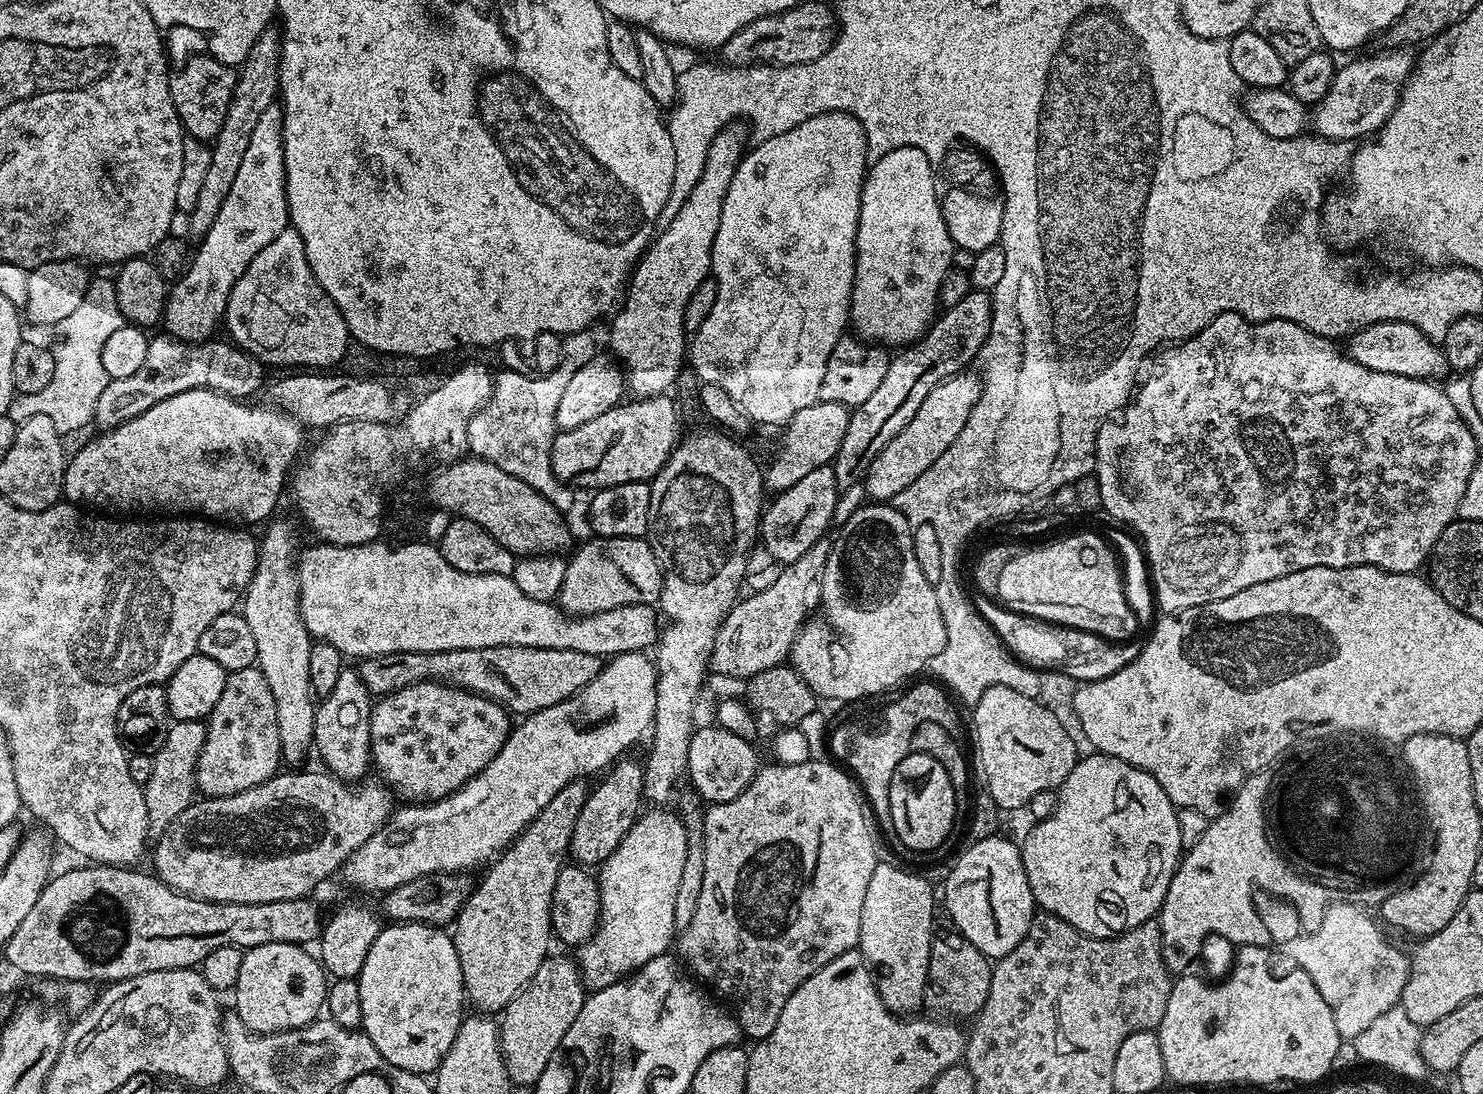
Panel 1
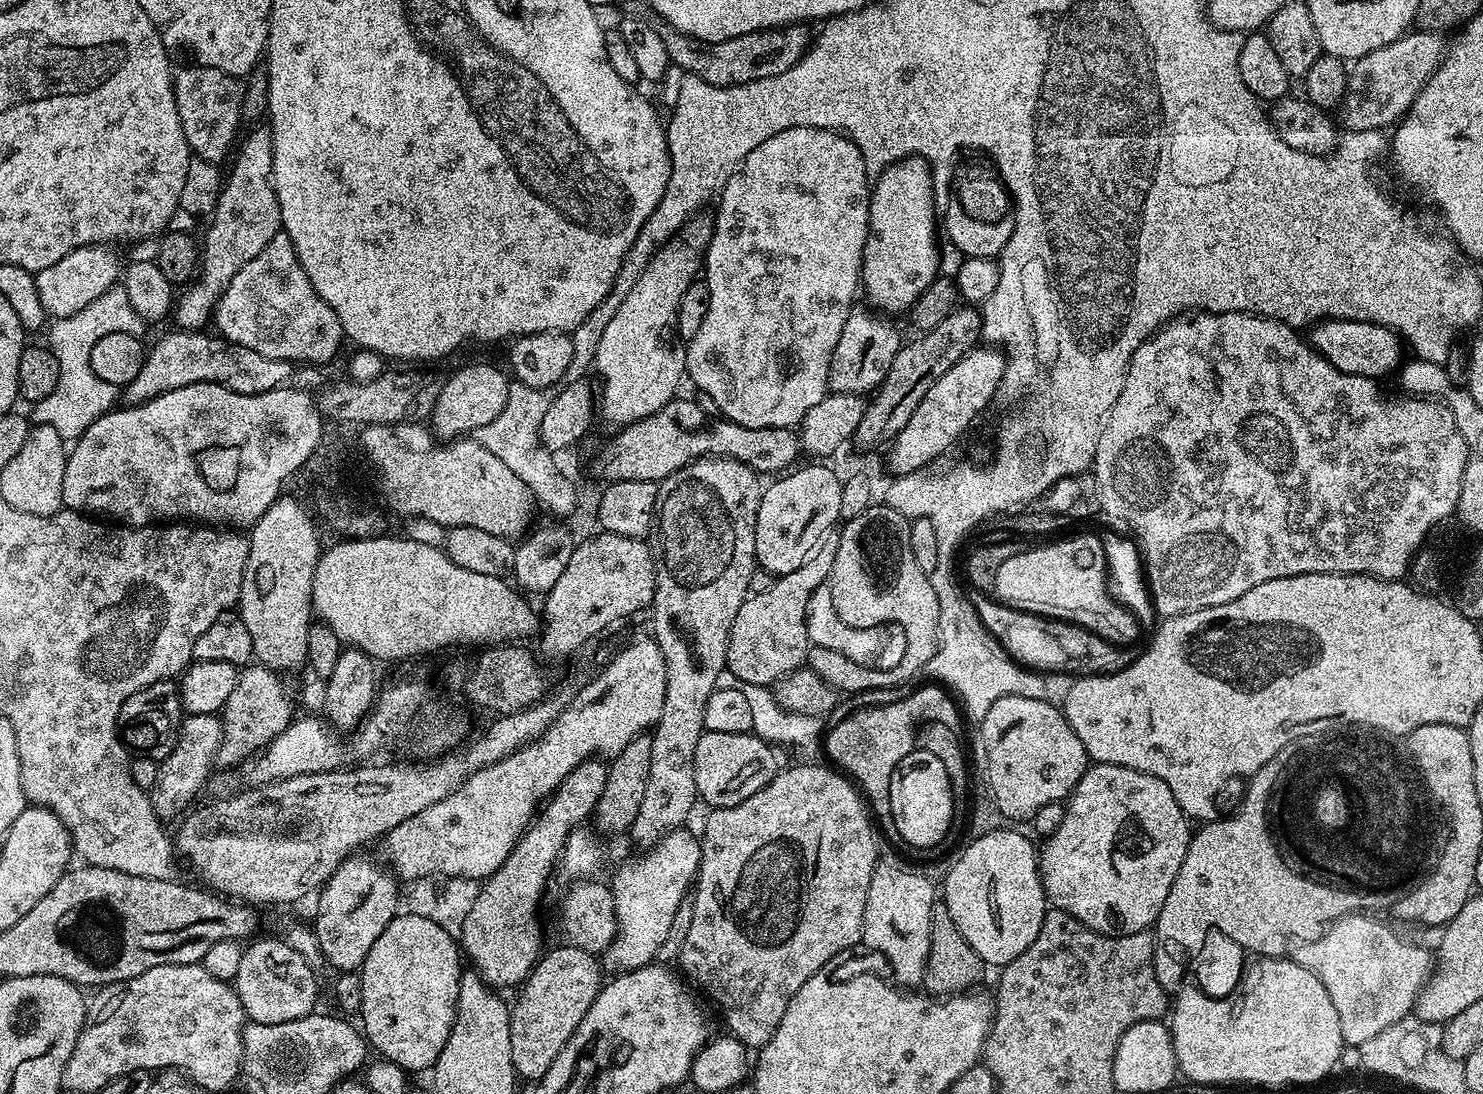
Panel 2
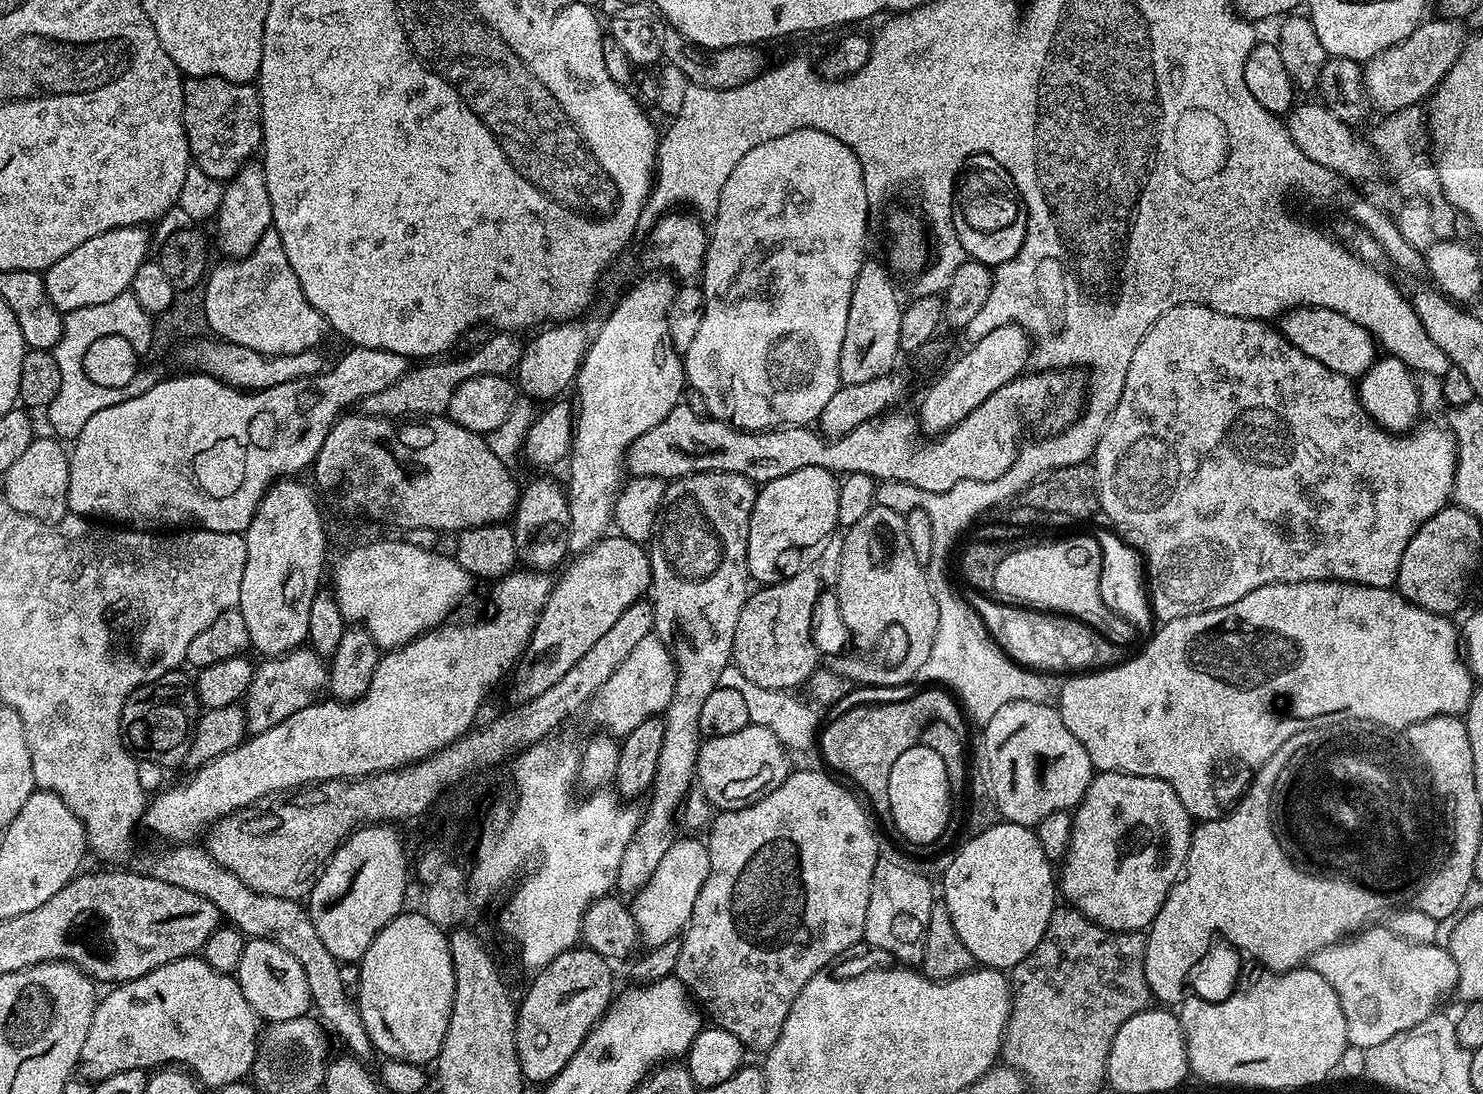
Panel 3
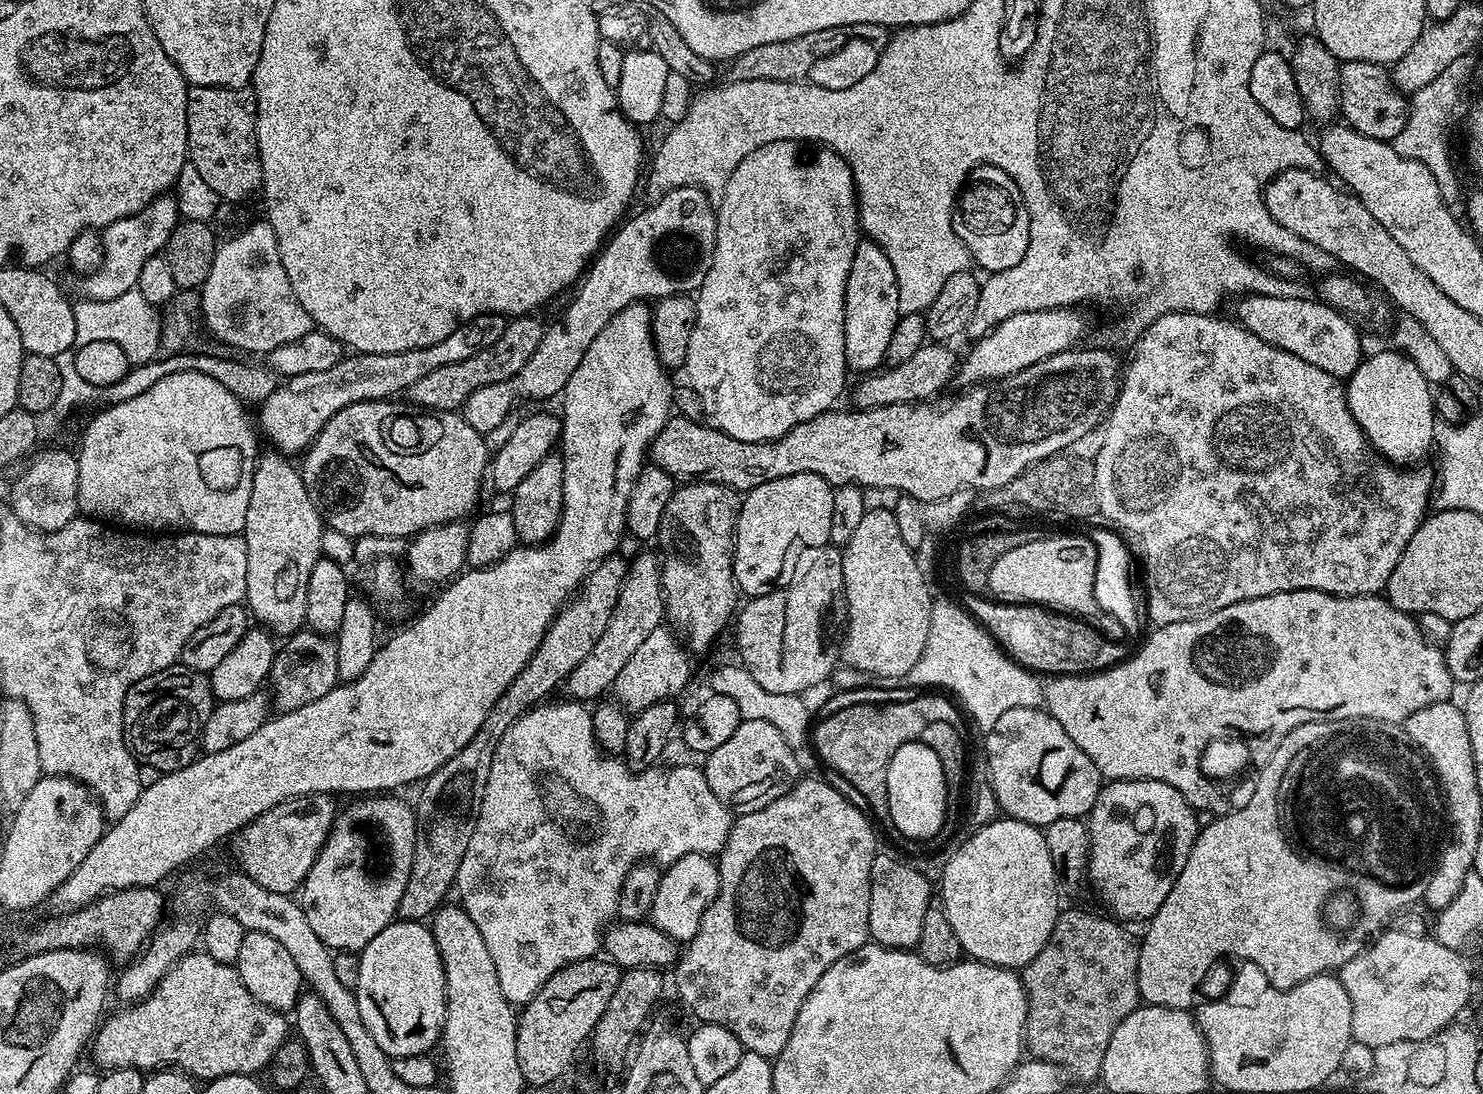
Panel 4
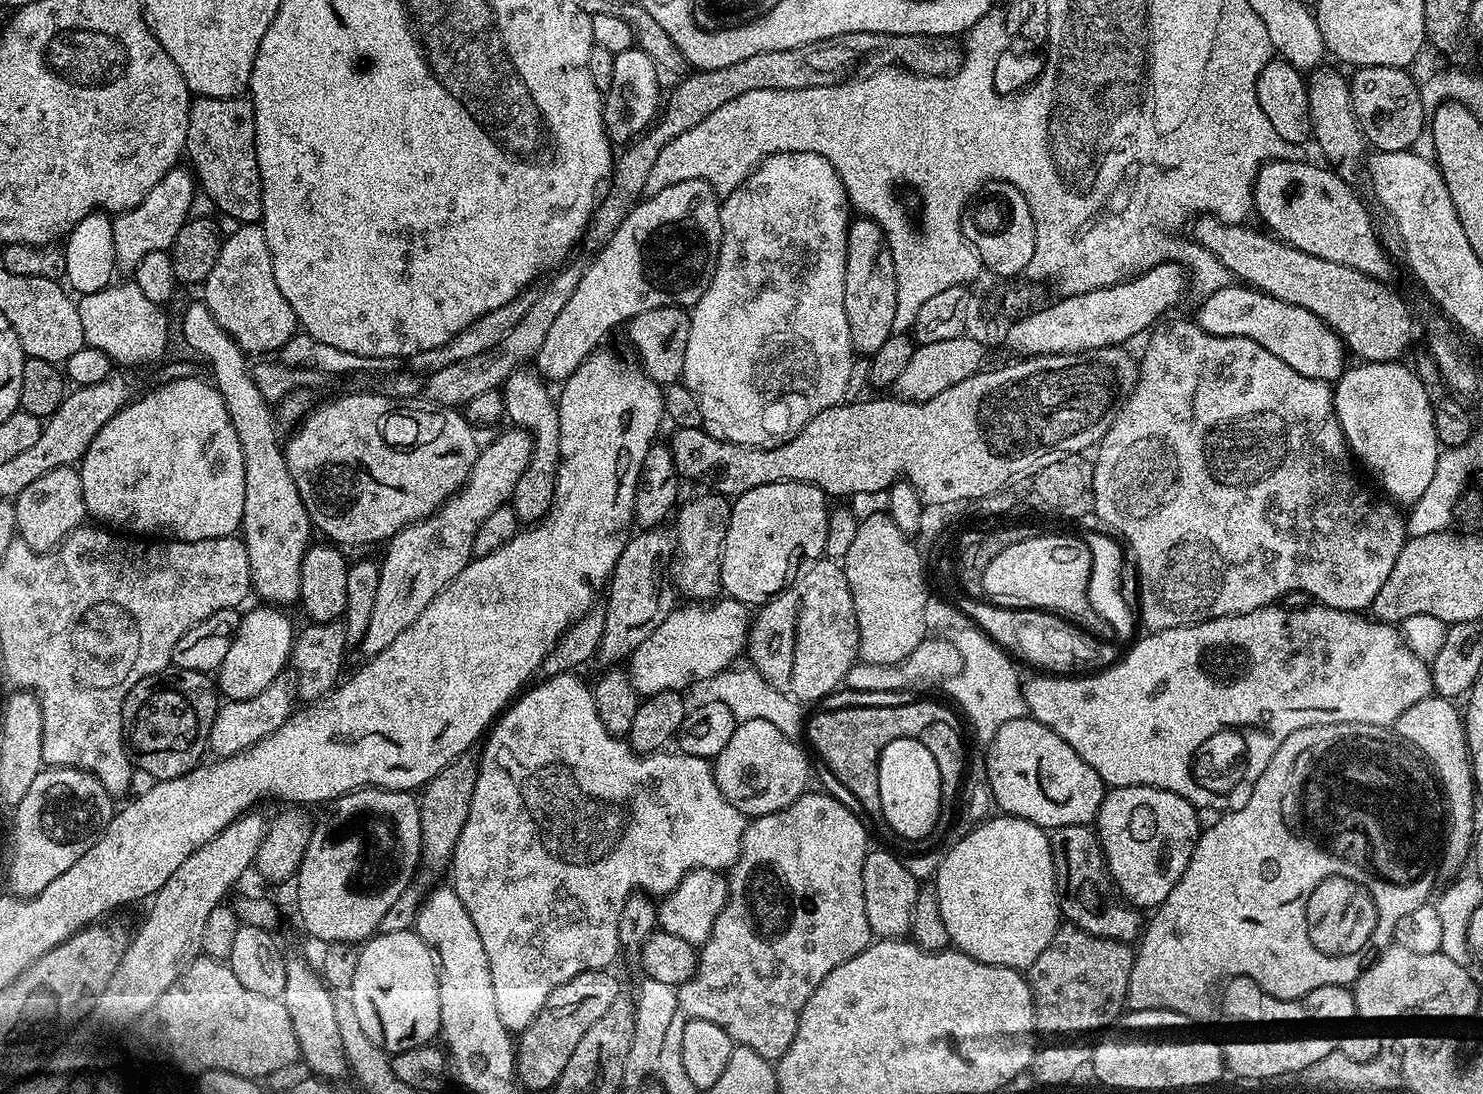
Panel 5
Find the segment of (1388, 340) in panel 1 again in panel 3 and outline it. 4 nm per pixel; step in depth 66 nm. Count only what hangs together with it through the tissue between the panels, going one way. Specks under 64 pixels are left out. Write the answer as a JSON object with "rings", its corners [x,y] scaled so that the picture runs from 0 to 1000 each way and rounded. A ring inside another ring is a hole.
{"rings":[[[873,282],[866,285],[862,293],[862,303],[878,324],[883,324],[886,331],[891,331],[900,342],[910,346],[916,346],[922,341],[925,332],[929,327],[929,315],[927,310],[916,294],[902,287],[902,283],[893,282]]]}

